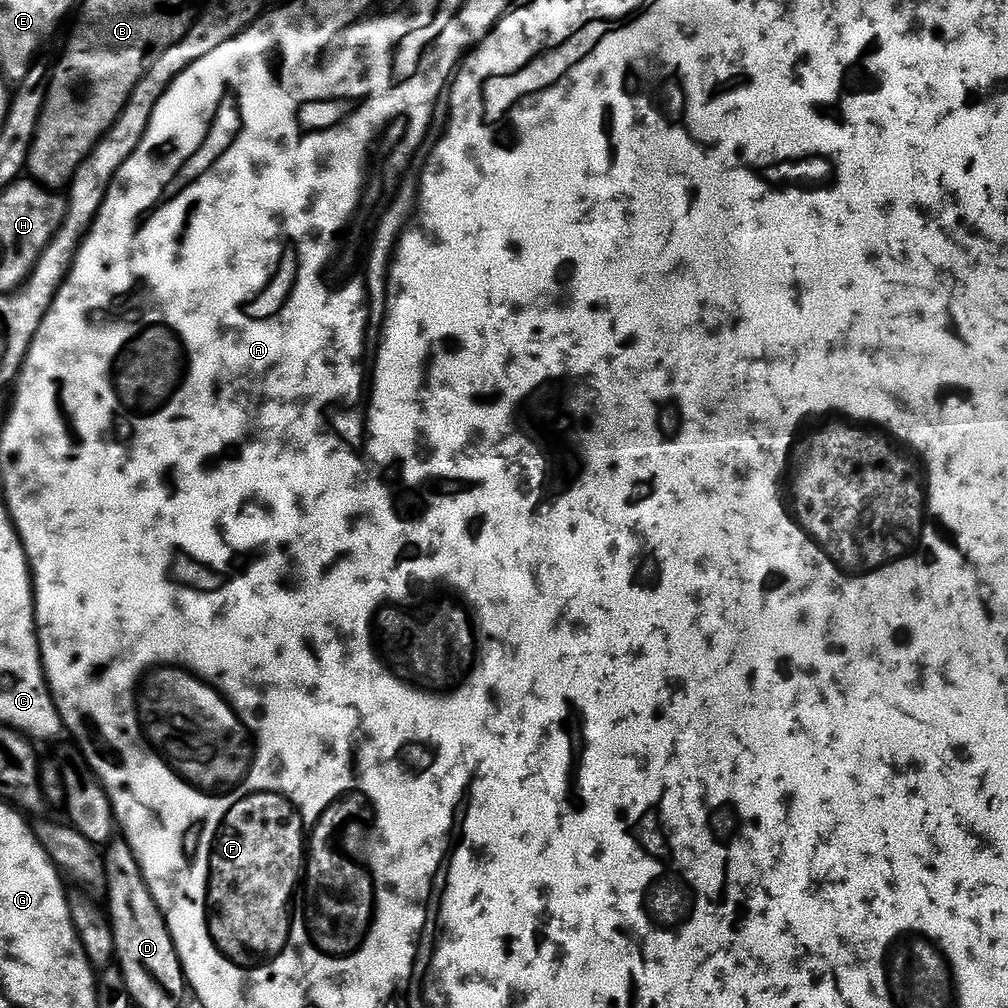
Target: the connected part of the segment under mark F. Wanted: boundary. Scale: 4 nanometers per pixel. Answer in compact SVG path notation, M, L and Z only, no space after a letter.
M278 786L272 788L252 788L249 792L238 790L231 793L221 803L220 813L216 820L216 828L212 828L210 839L208 840L208 864L202 870L202 882L204 883L204 933L208 935L208 944L212 944L212 949L224 964L232 964L232 968L242 970L243 968L261 968L263 964L280 955L280 952L288 944L288 930L290 927L290 915L288 916L288 903L292 900L292 895L296 892L296 883L301 883L302 873L306 868L306 829L304 820L300 816L299 810L294 806L286 794L280 792Z

